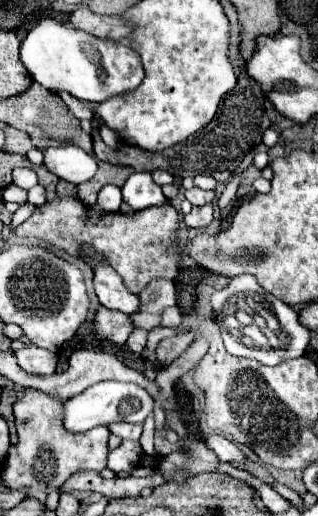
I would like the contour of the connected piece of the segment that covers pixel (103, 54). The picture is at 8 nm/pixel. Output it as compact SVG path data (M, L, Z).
M42 18L30 28L20 46L20 60L32 80L44 88L52 92L66 90L72 96L90 102L102 102L114 94L134 90L144 78L140 56L132 48L112 40L100 40L56 18Z

